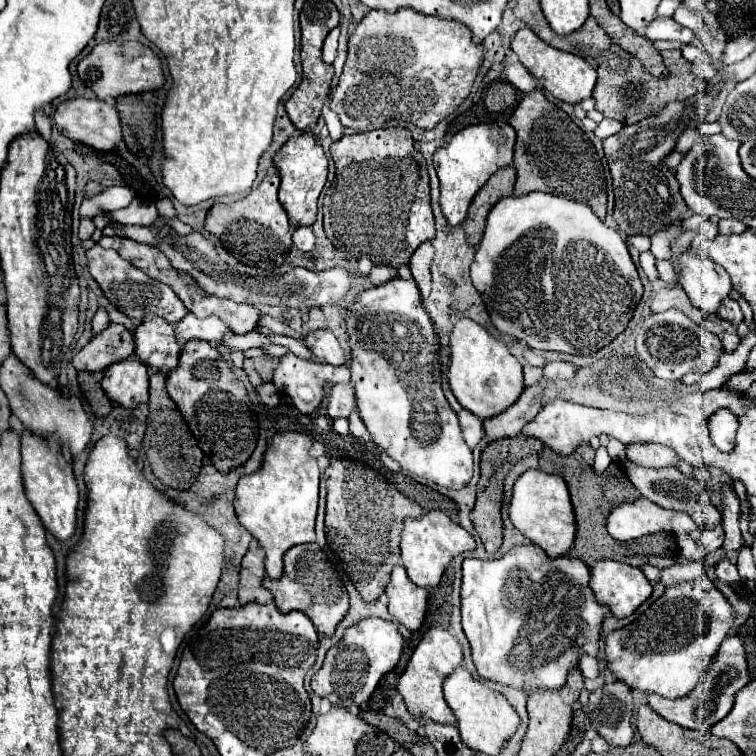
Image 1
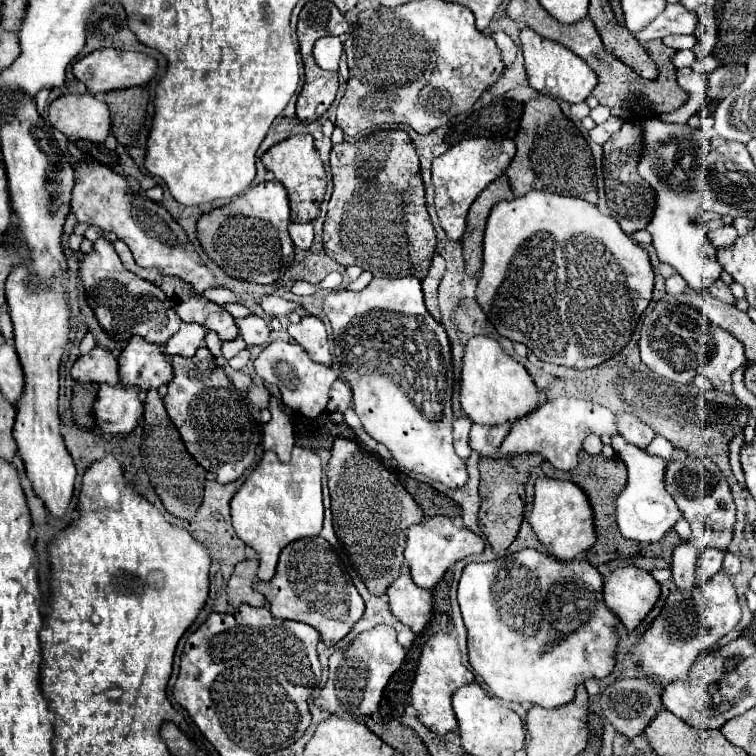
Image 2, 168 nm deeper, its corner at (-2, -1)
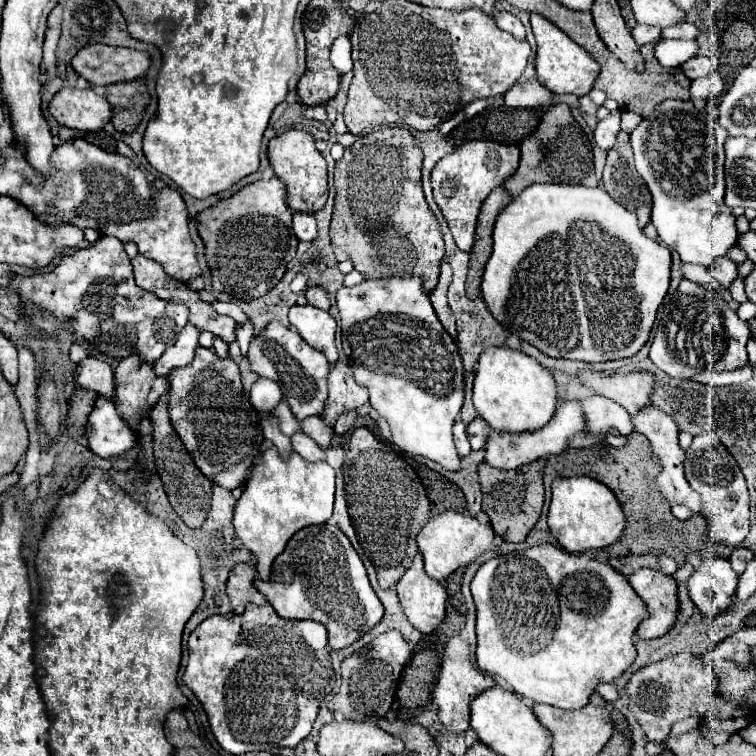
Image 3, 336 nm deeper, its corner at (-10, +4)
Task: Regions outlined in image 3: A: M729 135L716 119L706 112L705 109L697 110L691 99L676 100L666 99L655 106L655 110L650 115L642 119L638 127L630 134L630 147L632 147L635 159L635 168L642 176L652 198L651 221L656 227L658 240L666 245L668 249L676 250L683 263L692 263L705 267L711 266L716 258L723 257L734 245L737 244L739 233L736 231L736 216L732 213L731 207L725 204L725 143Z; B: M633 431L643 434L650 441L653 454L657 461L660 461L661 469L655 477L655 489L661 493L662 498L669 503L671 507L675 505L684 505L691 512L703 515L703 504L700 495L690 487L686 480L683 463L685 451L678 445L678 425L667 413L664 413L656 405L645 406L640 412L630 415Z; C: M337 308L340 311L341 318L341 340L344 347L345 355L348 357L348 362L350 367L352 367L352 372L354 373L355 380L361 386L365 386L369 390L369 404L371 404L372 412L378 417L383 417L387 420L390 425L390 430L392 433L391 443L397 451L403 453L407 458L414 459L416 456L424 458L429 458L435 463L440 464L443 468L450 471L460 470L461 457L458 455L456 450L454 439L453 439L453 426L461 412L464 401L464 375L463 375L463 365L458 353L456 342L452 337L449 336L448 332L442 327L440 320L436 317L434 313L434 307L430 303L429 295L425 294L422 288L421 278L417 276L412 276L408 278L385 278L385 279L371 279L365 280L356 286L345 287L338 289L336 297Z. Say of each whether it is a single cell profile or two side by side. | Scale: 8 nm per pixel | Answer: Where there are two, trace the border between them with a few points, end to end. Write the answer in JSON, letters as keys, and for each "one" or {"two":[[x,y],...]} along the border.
{"A":"one","B":"one","C":"one"}

